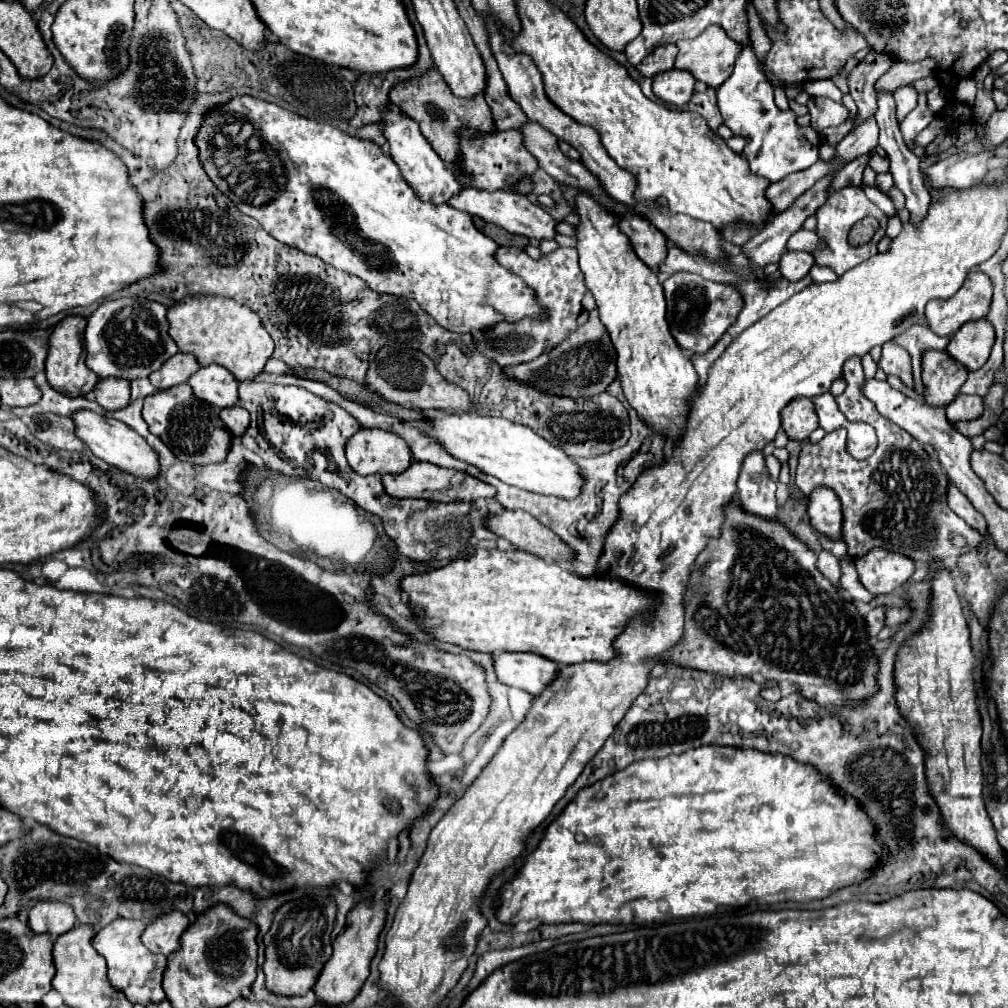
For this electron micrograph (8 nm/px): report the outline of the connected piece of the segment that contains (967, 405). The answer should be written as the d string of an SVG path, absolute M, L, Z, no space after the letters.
M959 394L949 406L947 406L947 420L957 424L957 422L969 422L979 418L983 412L983 398L981 396L967 396Z

